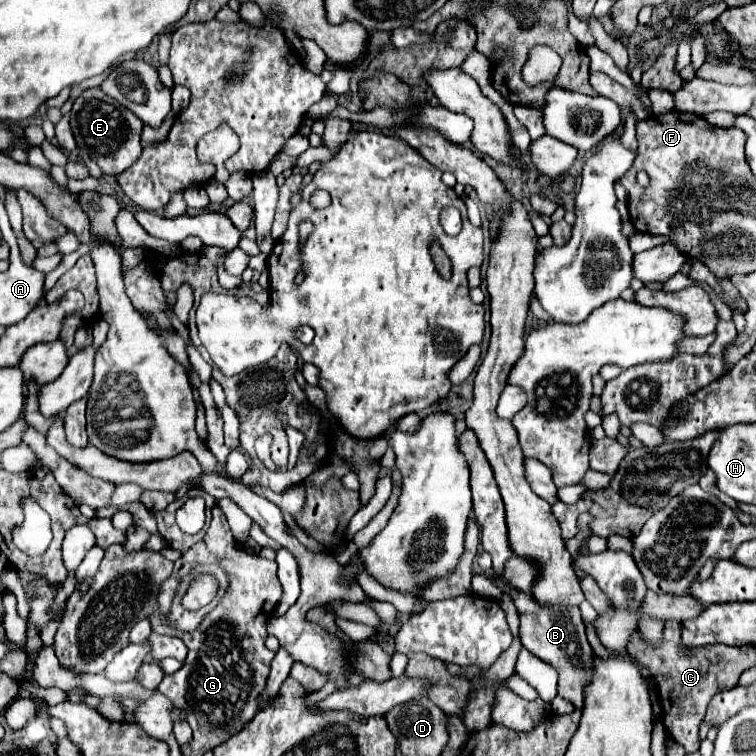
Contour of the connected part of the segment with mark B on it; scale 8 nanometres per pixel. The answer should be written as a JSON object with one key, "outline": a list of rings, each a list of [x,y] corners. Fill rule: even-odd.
{"outline":[[[511,591],[515,607],[521,617],[521,641],[523,647],[529,649],[535,657],[549,663],[559,673],[557,695],[575,705],[575,709],[583,709],[583,689],[591,681],[593,673],[593,651],[585,637],[585,627],[581,619],[581,611],[577,607],[567,605],[539,605],[531,595]]]}

